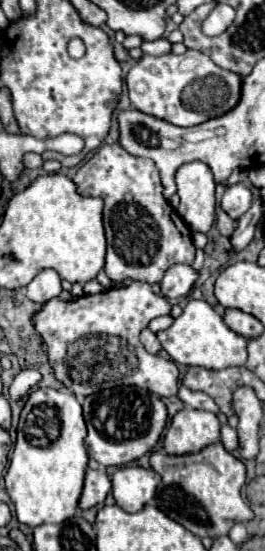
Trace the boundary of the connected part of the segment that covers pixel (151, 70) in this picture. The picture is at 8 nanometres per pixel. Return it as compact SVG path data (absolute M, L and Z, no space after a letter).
M187 50L185 54L143 56L127 74L127 94L131 104L151 116L167 120L175 126L197 126L207 118L225 114L239 102L241 78L211 62L209 56Z

